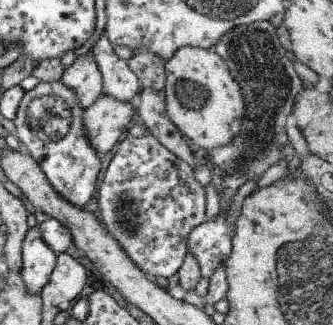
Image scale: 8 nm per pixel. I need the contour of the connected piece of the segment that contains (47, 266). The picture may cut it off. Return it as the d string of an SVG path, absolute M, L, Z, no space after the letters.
M37 224L28 228L20 248L20 275L30 293L39 293L47 284L56 254L45 244Z

